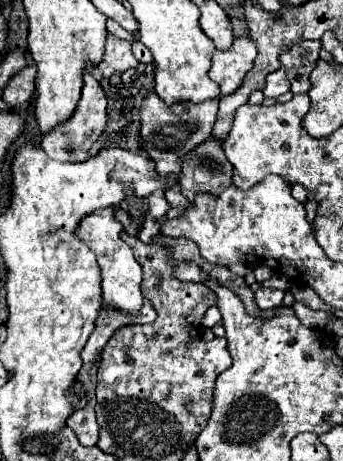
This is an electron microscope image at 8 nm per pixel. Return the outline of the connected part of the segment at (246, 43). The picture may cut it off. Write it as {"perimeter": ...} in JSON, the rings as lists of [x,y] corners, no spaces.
{"perimeter":[[[234,35],[232,47],[228,51],[214,51],[210,79],[218,83],[222,95],[234,93],[244,81],[248,69],[252,69],[256,59],[256,45],[250,37]]]}

